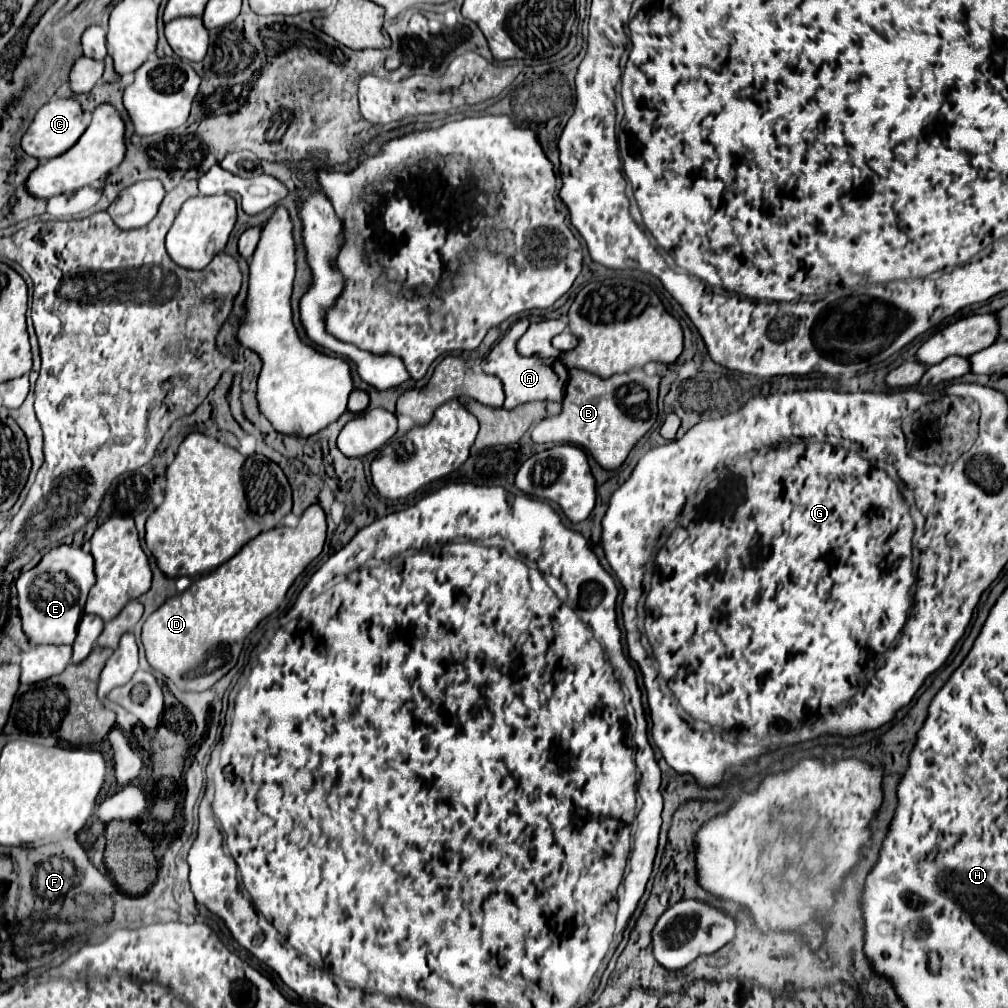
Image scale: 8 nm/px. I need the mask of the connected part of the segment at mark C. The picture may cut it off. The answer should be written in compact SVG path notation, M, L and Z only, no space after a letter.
M53 98L49 100L33 118L29 130L25 132L25 136L21 138L21 148L37 158L37 160L49 160L49 158L55 158L55 156L61 156L63 152L67 152L77 140L79 136L85 132L85 122L83 122L83 110L79 106L77 100L73 98Z

